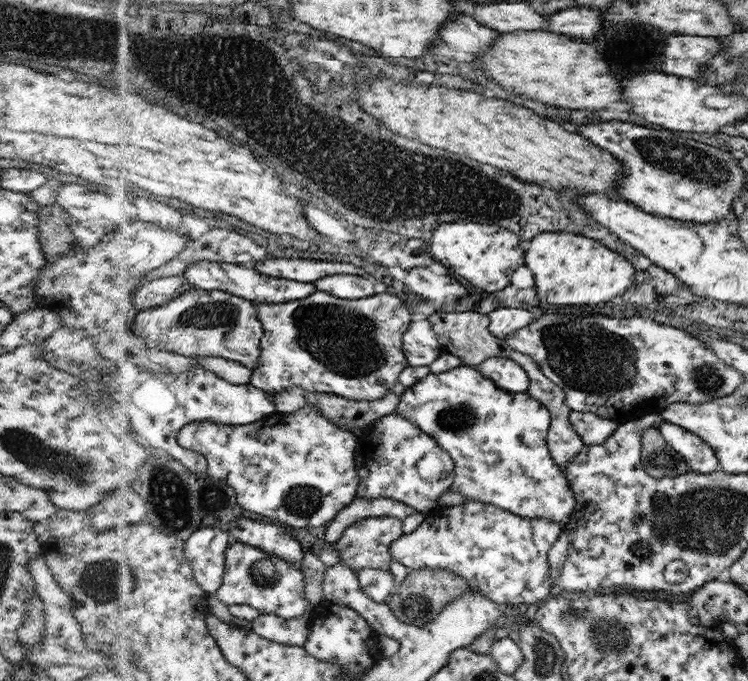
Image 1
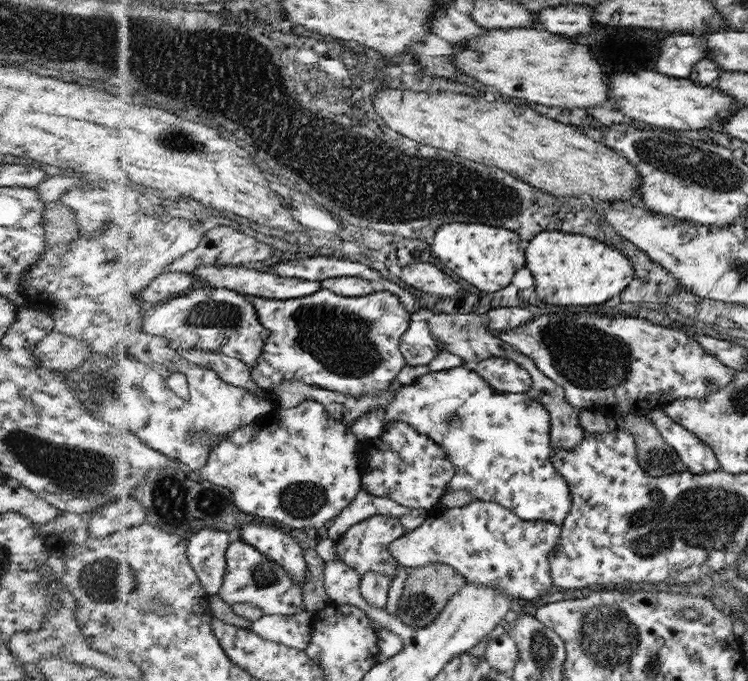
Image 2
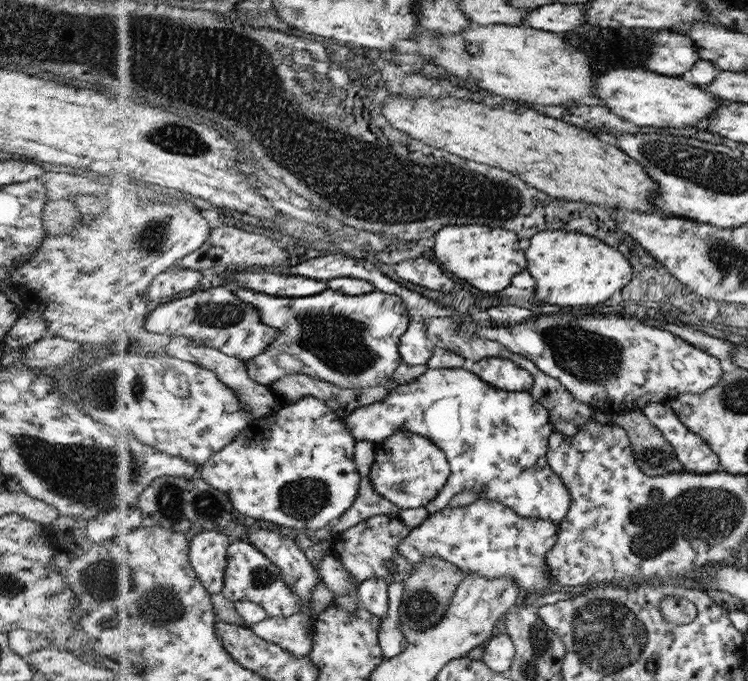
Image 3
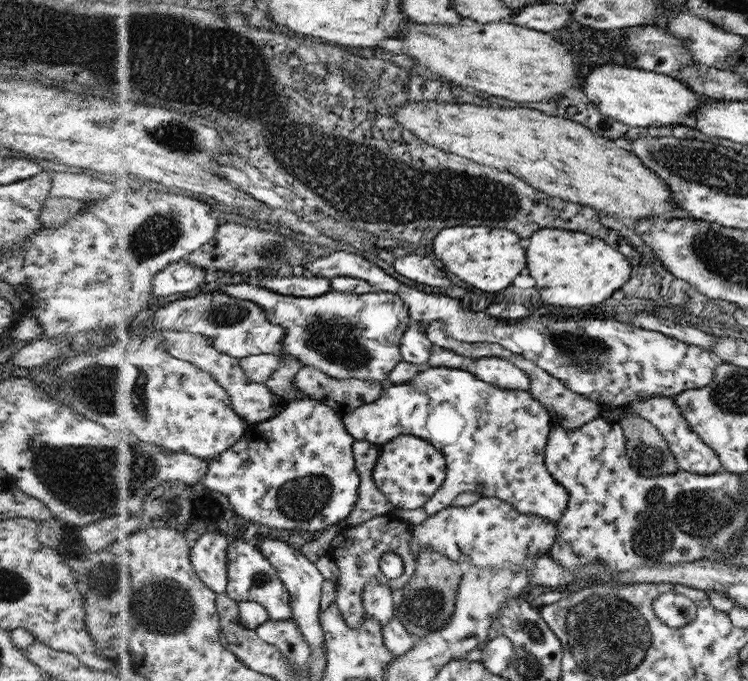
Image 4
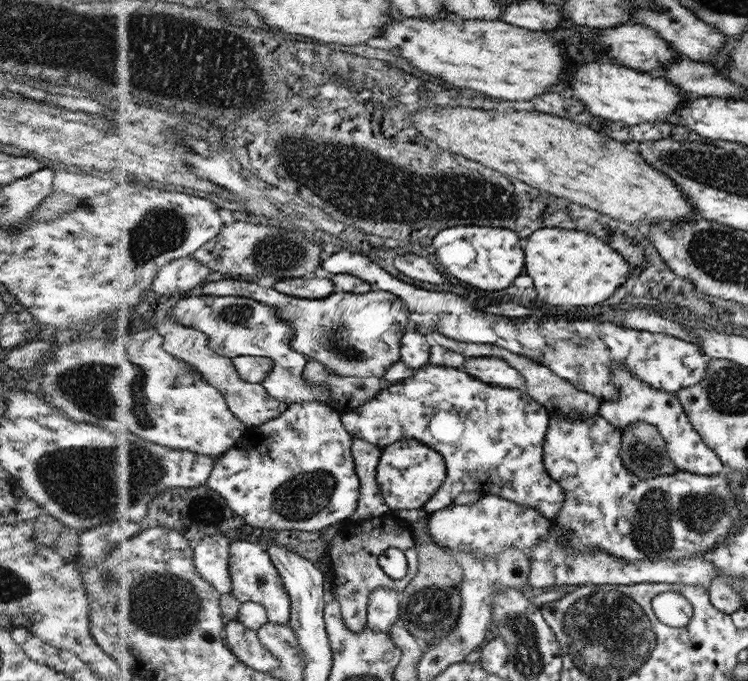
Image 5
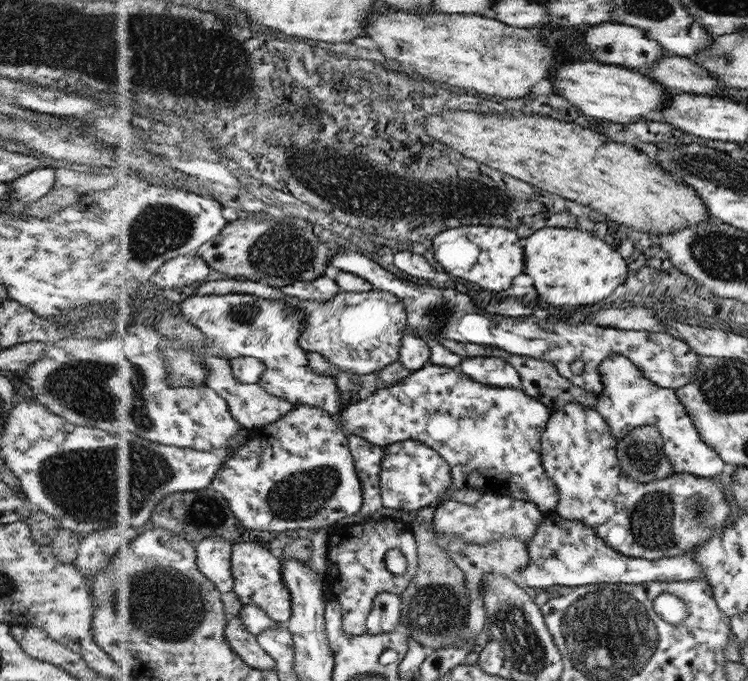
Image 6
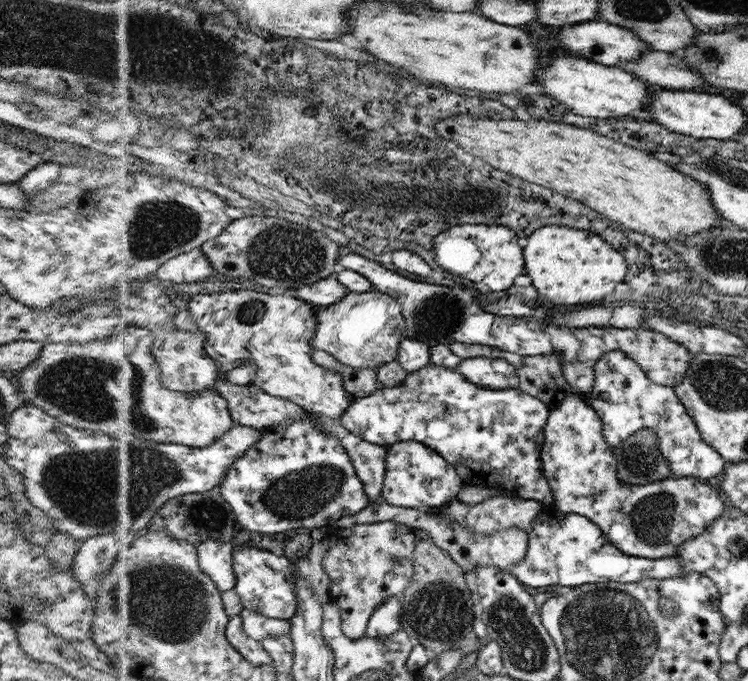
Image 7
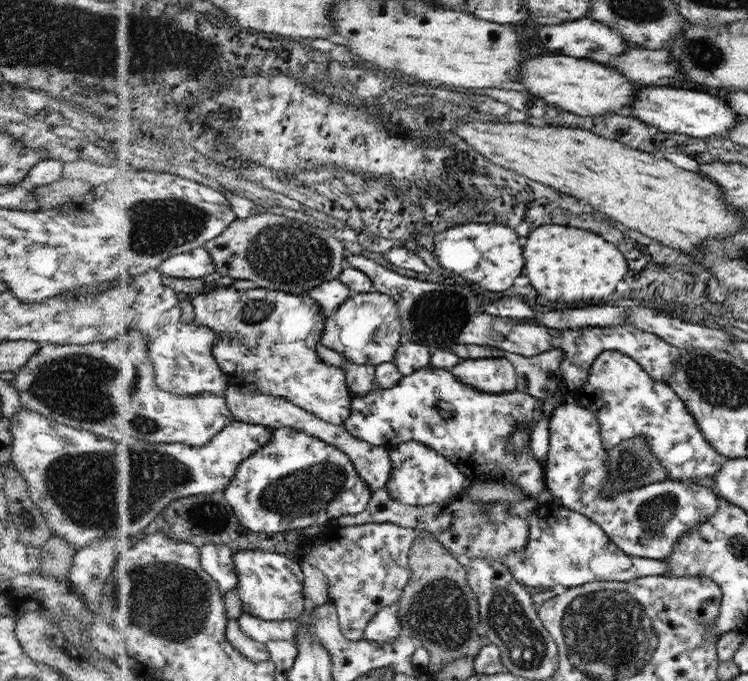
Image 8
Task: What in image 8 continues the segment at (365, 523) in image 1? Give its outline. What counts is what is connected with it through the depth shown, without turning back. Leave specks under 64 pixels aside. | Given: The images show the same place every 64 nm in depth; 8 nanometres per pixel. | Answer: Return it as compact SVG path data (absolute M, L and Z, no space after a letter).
M392 523L363 524L353 527L338 527L329 540L316 549L305 548L296 540L277 544L279 553L298 560L304 559L320 568L329 580L331 602L337 607L340 627L345 638L358 641L365 636L365 627L380 608L395 603L403 594L404 587L412 576L408 565L408 552L419 530L402 528Z

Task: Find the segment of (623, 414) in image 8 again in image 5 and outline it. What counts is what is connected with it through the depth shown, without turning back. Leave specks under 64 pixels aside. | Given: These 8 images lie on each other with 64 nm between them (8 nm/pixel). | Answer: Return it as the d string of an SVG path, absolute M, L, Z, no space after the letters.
M612 364L610 371L612 372L613 386L617 391L617 399L603 400L603 403L600 403L598 407L598 416L603 417L609 424L618 428L619 432L622 432L622 428L633 424L633 422L645 422L655 426L664 440L667 458L671 460L677 471L701 476L720 474L723 462L693 430L675 394L649 388L645 382L637 381L637 377L625 364Z

